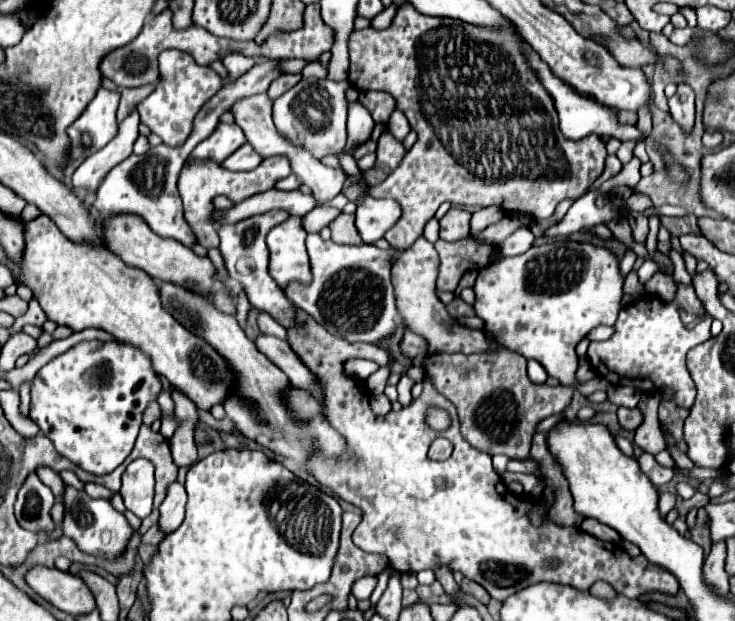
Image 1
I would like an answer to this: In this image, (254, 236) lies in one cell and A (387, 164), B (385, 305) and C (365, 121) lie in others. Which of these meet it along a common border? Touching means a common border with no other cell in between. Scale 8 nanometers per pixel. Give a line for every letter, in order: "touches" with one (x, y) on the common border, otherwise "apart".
A: apart
B: touches (289, 299)
C: apart

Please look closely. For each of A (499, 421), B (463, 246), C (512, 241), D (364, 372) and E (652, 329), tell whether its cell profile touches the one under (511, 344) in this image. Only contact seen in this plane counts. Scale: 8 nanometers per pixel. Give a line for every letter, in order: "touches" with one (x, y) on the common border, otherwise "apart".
A: touches (513, 351)
B: touches (486, 266)
C: touches (521, 253)
D: apart
E: touches (617, 316)

